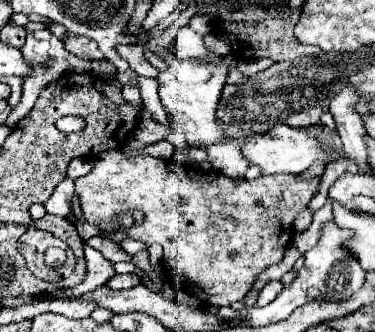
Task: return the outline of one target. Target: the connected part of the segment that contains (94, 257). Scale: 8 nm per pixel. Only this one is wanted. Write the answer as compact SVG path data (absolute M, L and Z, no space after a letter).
M86 245L86 261L90 261L90 269L86 271L86 279L82 281L82 285L76 285L74 289L62 289L60 293L66 295L84 295L100 285L104 285L116 271L114 271L114 263L104 259L104 255L92 247Z

